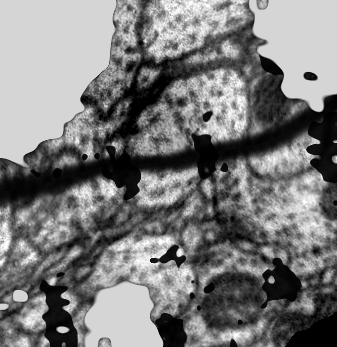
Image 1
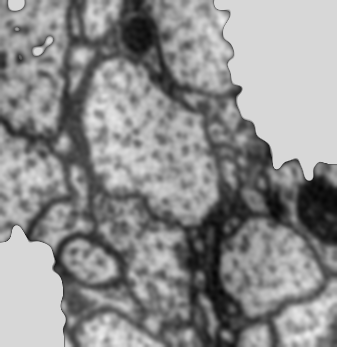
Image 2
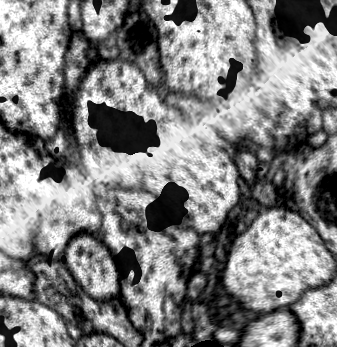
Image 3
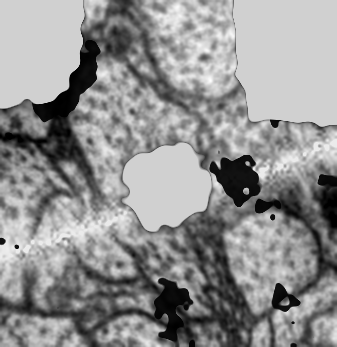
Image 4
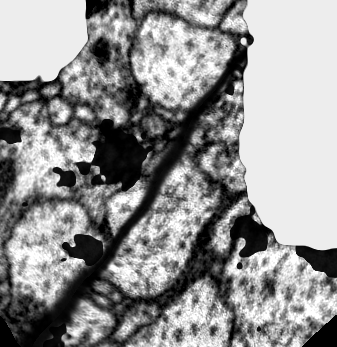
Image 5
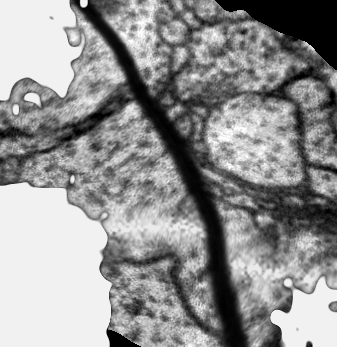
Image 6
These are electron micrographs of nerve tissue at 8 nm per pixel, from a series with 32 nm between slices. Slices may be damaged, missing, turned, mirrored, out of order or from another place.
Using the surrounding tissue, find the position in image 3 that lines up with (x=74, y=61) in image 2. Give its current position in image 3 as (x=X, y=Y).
(x=72, y=58)

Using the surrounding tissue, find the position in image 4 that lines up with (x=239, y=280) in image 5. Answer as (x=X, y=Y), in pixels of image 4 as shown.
(x=24, y=157)

